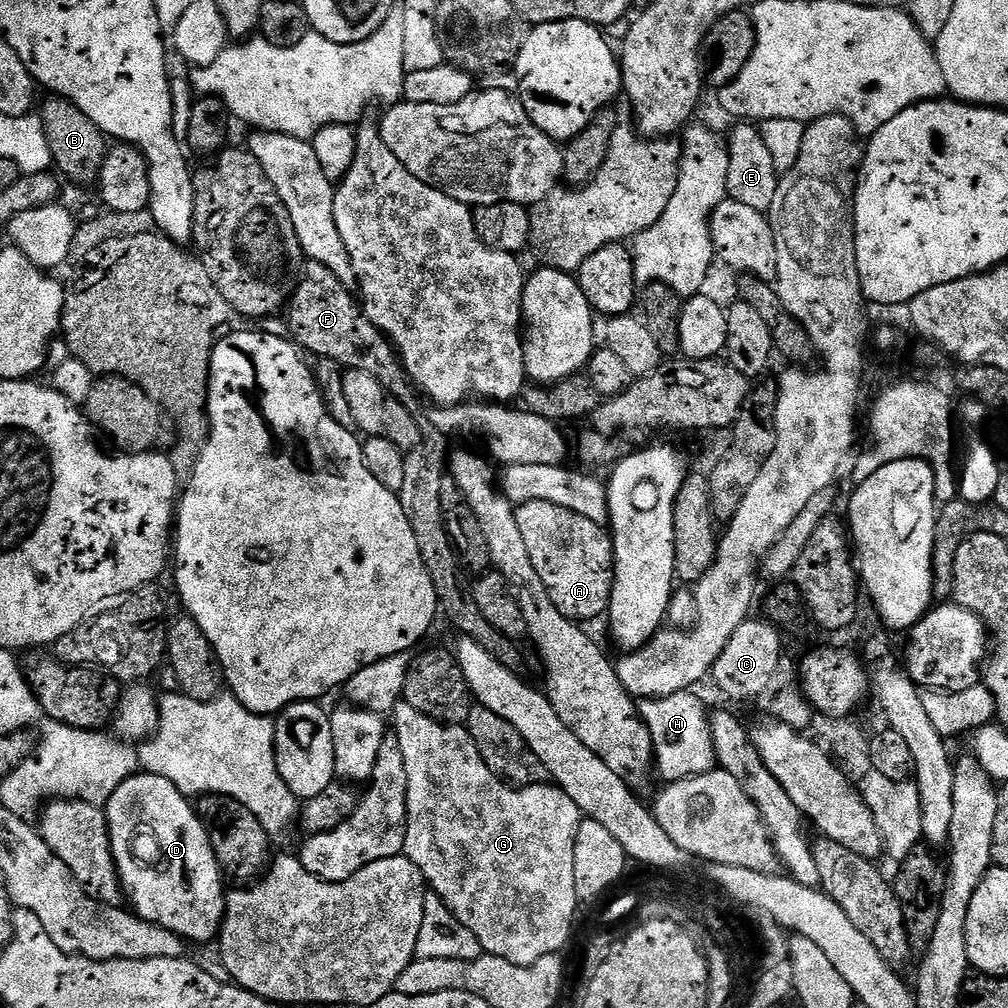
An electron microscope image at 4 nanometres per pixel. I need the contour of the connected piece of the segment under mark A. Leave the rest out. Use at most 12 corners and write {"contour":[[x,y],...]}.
{"contour":[[554,502],[516,508],[550,602],[601,619],[616,569],[611,535]]}

